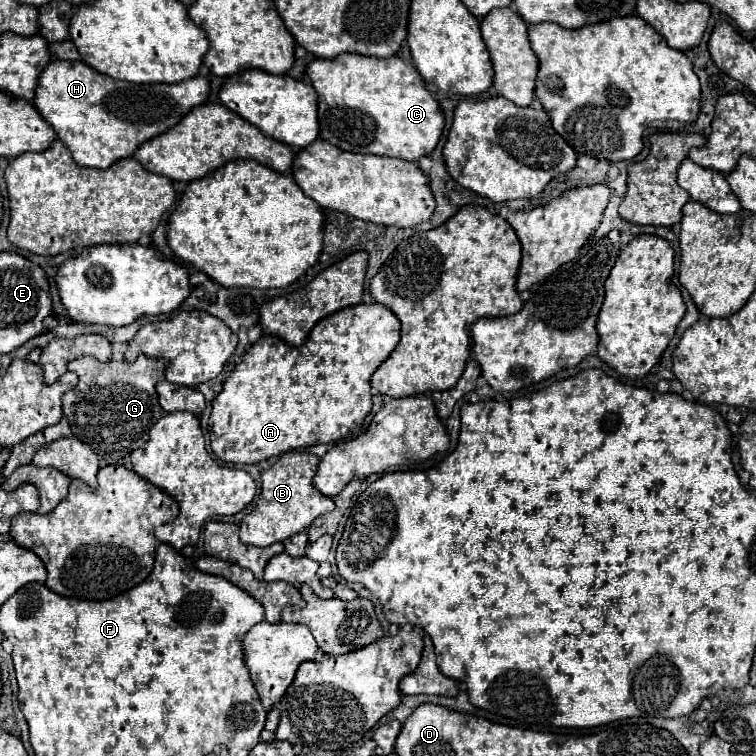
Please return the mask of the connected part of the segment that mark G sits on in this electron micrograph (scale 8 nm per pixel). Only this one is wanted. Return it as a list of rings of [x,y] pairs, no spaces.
[[[78,357],[70,361],[70,371],[78,375],[78,385],[70,391],[64,393],[62,397],[62,409],[66,419],[70,421],[70,429],[74,437],[84,441],[90,449],[94,449],[102,459],[104,465],[116,465],[120,459],[128,457],[134,449],[140,449],[148,441],[148,431],[150,427],[164,415],[160,403],[158,403],[158,393],[156,393],[156,383],[162,379],[166,367],[166,359],[150,361],[150,357],[138,357],[134,363],[128,361],[108,361],[100,363],[94,357]]]

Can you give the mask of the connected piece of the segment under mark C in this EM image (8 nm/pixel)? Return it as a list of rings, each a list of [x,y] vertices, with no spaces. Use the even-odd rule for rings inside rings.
[[[342,53],[334,59],[316,59],[306,69],[312,85],[318,93],[318,121],[320,135],[328,143],[336,145],[342,151],[352,153],[372,153],[400,157],[406,161],[418,161],[424,155],[430,155],[440,141],[444,129],[444,113],[432,93],[426,89],[424,79],[414,65],[402,61],[400,57],[376,59],[356,53]]]

